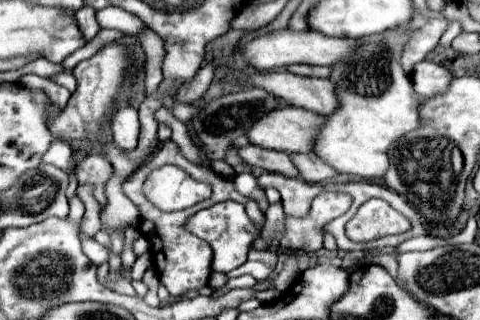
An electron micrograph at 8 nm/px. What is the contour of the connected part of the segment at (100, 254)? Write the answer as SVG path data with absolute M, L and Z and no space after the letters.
M80 235L80 237L82 237L82 247L84 247L84 253L90 257L90 261L92 261L94 265L108 263L110 253L106 251L106 247L102 247L100 243L96 243L94 239L88 239L86 235Z

